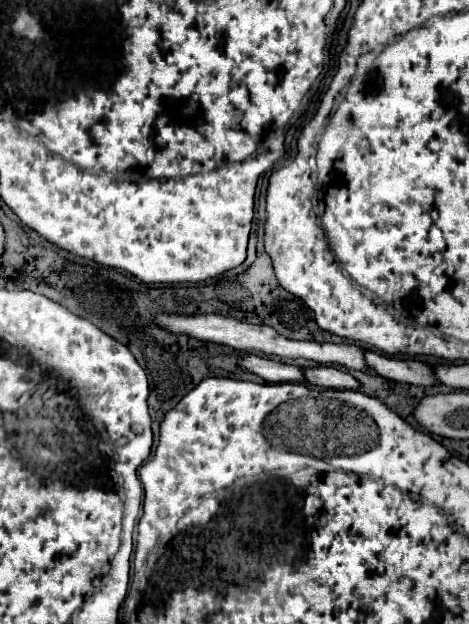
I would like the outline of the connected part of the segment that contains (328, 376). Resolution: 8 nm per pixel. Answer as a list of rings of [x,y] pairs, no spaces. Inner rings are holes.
[[[332,366],[302,368],[302,372],[304,372],[306,382],[318,388],[352,388],[352,390],[358,388],[358,382],[350,374],[336,370]]]

